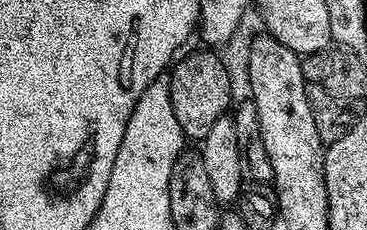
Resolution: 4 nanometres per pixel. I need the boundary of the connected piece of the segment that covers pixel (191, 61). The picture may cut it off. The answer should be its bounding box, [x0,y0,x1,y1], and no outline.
[169,50,233,141]

